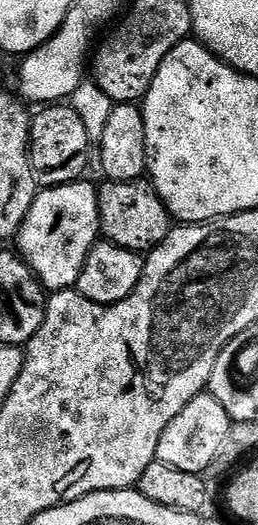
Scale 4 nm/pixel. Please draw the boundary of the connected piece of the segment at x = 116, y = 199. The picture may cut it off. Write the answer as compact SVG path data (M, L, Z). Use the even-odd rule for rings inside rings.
M149 180L106 181L103 186L98 189L98 210L102 213L100 233L105 240L139 255L164 243L172 228L172 218Z

